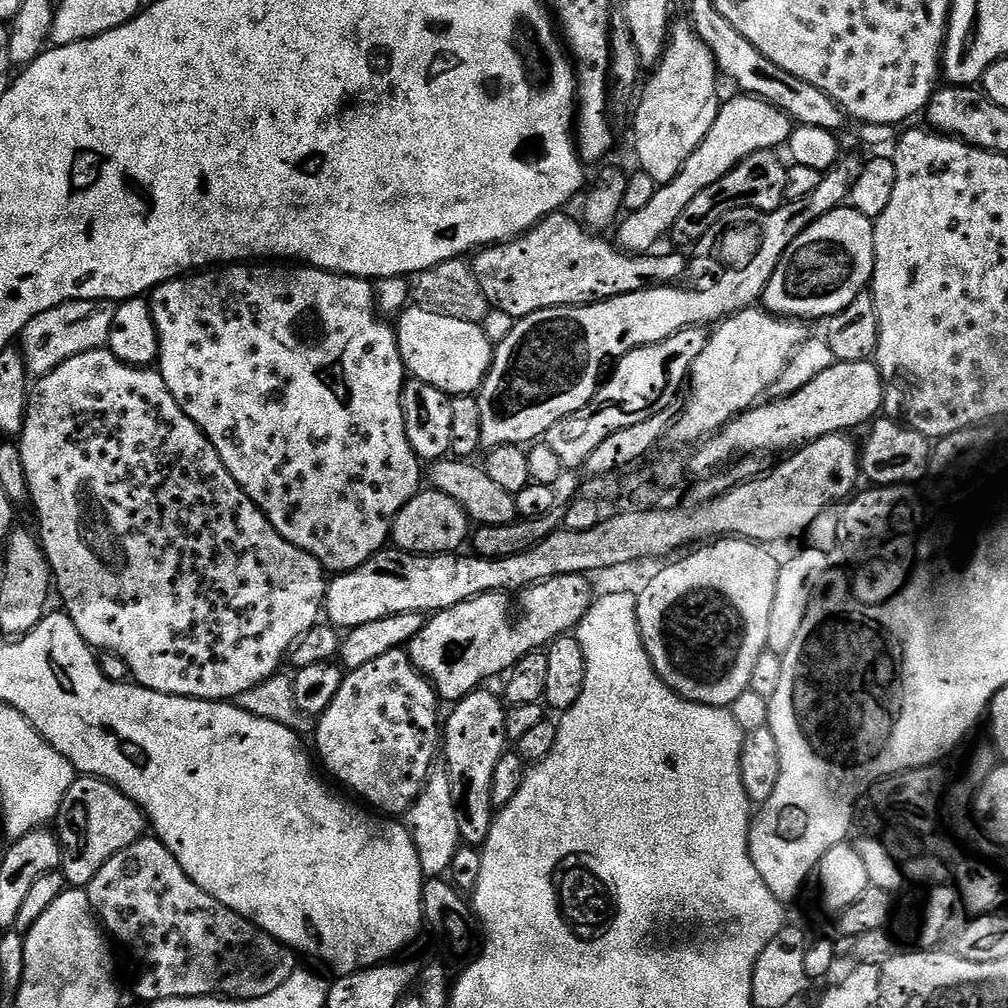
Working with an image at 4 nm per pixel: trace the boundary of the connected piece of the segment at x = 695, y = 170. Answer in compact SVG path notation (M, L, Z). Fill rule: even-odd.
M735 95L729 100L727 97L721 103L718 118L714 118L714 126L710 126L710 134L706 134L694 154L686 158L682 170L678 170L678 174L670 178L670 182L659 185L655 189L656 193L649 198L648 204L634 209L628 217L624 216L619 221L614 240L623 251L633 254L651 253L655 249L652 247L663 236L665 239L678 218L682 218L682 210L686 210L686 206L690 206L690 202L694 202L694 198L698 198L698 194L702 194L706 186L714 186L714 182L718 182L750 154L779 149L779 144L780 147L787 145L792 136L794 121L786 113L757 96Z

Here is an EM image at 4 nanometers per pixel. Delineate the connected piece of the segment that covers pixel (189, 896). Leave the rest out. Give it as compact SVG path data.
M158 839L136 840L126 850L114 854L114 858L110 858L110 862L106 862L106 866L102 866L102 870L98 870L98 874L94 874L86 891L92 903L92 911L98 917L101 925L111 935L112 932L116 935L117 942L124 944L129 958L132 959L132 988L140 1000L155 1002L162 998L194 998L195 996L218 996L229 1000L266 998L266 994L274 994L274 990L278 990L278 986L282 986L282 982L286 982L286 978L290 978L290 974L297 971L297 953L290 948L285 948L283 944L279 944L273 936L266 934L245 916L239 916L234 910L222 906L222 902L218 902L218 898L206 894L206 890L202 890L202 886L195 884L186 874L186 870L182 870L182 866L178 866L178 858L174 858L174 854L170 854L168 847Z

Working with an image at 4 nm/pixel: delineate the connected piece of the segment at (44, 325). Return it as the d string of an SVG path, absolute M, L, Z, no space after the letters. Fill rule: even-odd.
M71 300L54 306L54 310L46 310L46 314L38 314L18 337L18 347L24 353L29 377L45 376L78 354L107 348L115 313L116 304L111 300Z

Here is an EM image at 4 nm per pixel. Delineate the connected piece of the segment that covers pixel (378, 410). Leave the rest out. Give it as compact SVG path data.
M237 262L227 266L216 266L211 270L197 270L191 274L181 276L179 280L167 280L165 284L160 284L157 288L152 289L148 300L148 308L152 311L152 321L156 327L158 342L160 343L158 371L160 377L166 382L166 386L170 390L176 405L204 431L205 438L214 446L214 450L218 450L226 470L230 470L230 474L236 479L238 486L242 486L242 490L246 495L262 510L262 514L272 523L274 530L278 530L278 534L282 534L282 538L286 538L286 542L290 542L295 548L300 548L306 554L314 557L329 573L349 572L365 564L371 556L375 556L377 552L381 551L389 543L394 517L402 510L402 506L406 506L406 502L413 500L416 493L421 491L422 488L422 484L420 484L420 468L422 468L422 464L421 461L417 460L414 450L406 438L406 426L404 425L404 415L402 414L402 398L400 395L404 389L406 373L398 350L396 330L391 323L383 324L382 321L384 320L381 313L377 311L373 285L369 281L363 280L361 276L342 276L339 272L327 272L321 268L309 268L307 266L256 267L260 266L252 262Z

